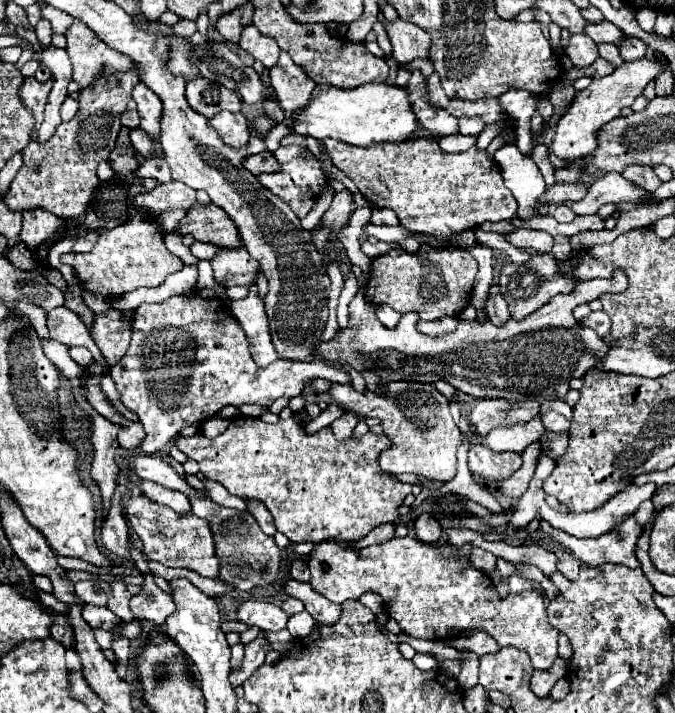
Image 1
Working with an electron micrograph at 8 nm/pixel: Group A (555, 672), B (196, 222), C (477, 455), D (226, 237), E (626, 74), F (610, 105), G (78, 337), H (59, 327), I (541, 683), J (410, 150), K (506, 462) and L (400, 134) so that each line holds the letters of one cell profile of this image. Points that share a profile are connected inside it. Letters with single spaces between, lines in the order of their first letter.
A I
B D
C K
E F
G H
J
L

